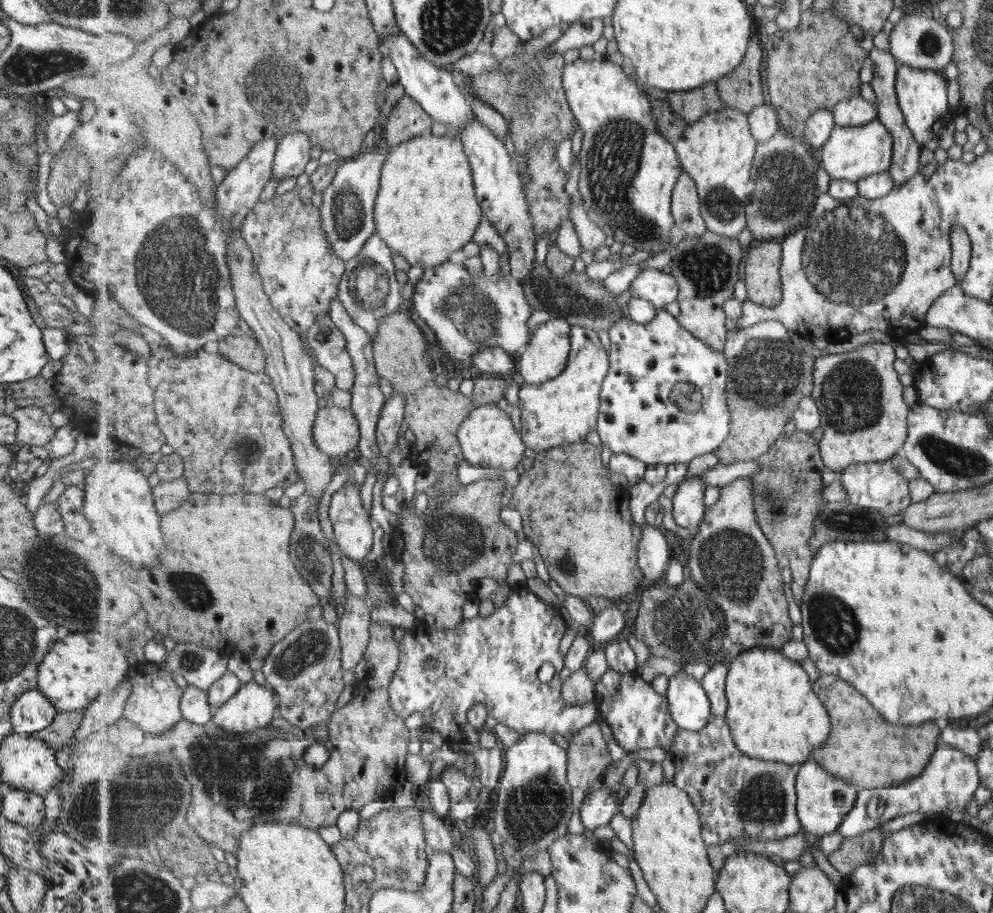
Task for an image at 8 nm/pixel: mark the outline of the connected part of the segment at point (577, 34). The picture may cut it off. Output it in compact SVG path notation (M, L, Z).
M595 18L590 22L575 23L562 33L562 36L550 46L552 52L565 54L567 50L573 48L583 48L583 46L593 46L601 36L603 36L603 20Z

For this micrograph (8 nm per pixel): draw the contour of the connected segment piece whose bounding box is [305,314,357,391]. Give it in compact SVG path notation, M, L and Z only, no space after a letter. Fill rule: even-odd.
M330 314L317 317L317 323L305 334L308 338L309 347L314 356L314 361L322 368L332 373L335 378L335 385L339 388L351 391L355 386L357 372L352 357L347 349L345 334L336 326Z

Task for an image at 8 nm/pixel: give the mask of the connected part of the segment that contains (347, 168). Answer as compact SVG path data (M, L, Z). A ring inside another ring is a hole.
M380 141L357 158L341 161L333 182L322 192L322 227L334 251L345 262L354 259L376 231L375 205L381 189L382 170L392 149L385 141Z

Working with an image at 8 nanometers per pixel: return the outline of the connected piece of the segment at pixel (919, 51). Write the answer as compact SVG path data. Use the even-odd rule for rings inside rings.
M923 12L911 13L903 16L890 33L891 52L897 59L901 59L904 65L923 69L943 71L953 56L952 36L938 14L925 15Z

